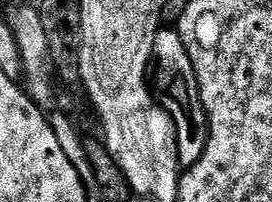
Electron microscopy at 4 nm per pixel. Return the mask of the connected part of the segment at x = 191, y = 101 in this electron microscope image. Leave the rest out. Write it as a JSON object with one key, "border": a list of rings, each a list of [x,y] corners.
{"border":[[[164,27],[157,33],[152,44],[152,61],[154,62],[154,96],[170,115],[176,128],[180,164],[187,167],[198,163],[202,159],[202,151],[206,151],[208,142],[208,117],[204,114],[198,91],[198,79],[194,75],[190,55],[175,28]]]}

